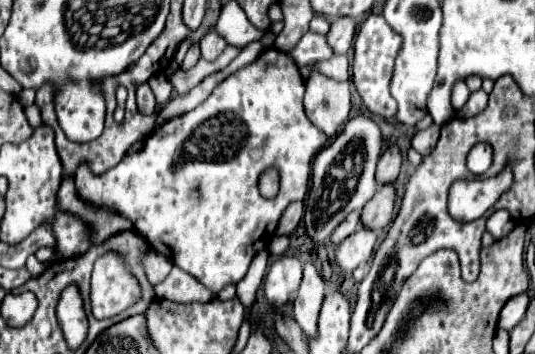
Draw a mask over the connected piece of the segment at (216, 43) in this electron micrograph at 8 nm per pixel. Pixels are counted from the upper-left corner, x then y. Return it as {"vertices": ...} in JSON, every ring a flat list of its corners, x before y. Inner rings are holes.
{"vertices":[[211,31,211,33,207,33,207,35,201,39,199,47,201,47,201,57,203,57,203,59,215,61,215,59,223,53,223,49,227,47,227,43,225,43,223,37,219,37,215,31]]}

